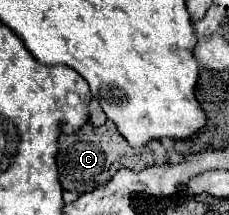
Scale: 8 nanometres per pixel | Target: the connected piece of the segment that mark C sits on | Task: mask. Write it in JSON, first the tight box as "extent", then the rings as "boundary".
{"extent":[57,121,167,193],"boundary":[[[87,121],[83,129],[79,129],[77,133],[59,137],[57,167],[59,167],[59,181],[65,191],[85,193],[99,185],[105,185],[121,167],[139,171],[161,163],[167,163],[167,151],[159,141],[149,141],[143,147],[131,147],[125,141],[125,137],[121,137],[113,121],[107,121],[101,127],[95,127],[91,121]]]}

